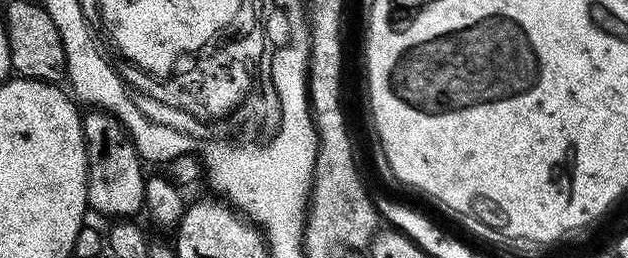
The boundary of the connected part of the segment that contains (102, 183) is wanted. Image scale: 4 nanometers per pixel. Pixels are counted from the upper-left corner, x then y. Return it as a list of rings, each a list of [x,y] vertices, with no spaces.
[[[91,110],[83,116],[83,133],[87,143],[88,209],[103,216],[115,216],[111,218],[135,218],[145,208],[146,179],[130,134],[116,116],[102,110]]]

